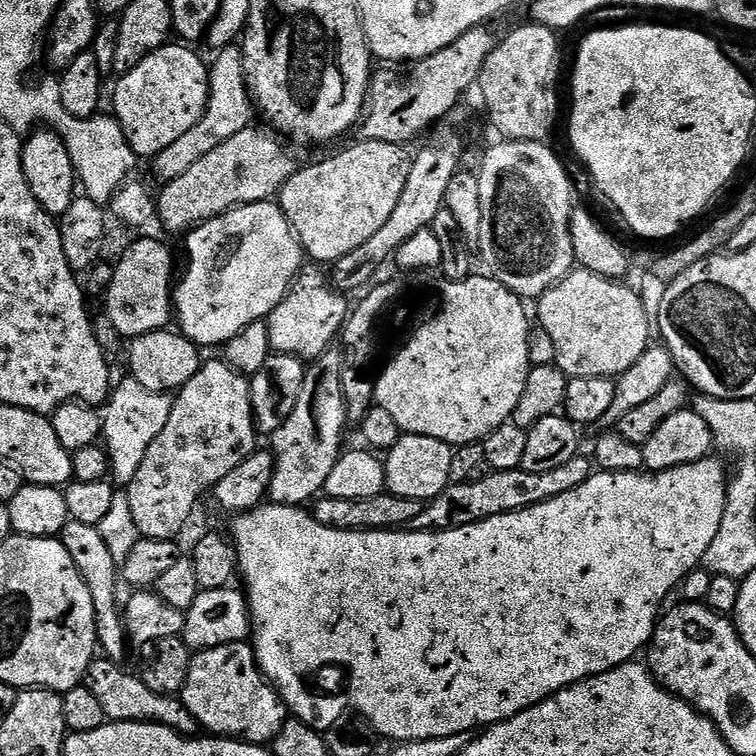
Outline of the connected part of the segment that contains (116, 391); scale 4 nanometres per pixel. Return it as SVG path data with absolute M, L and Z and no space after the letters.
M125 378L113 387L102 412L102 444L108 449L108 460L112 464L110 476L117 485L128 485L134 474L138 474L138 466L142 466L142 458L146 458L150 442L154 442L154 438L162 434L166 422L170 422L172 402L173 397L169 393L146 390L142 382L131 378Z

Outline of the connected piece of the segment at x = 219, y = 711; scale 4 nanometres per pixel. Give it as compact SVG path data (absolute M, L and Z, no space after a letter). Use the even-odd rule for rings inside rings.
M248 642L214 646L205 652L195 653L192 657L190 674L186 678L182 699L186 710L190 710L190 714L194 714L194 718L200 723L201 729L205 733L216 738L243 740L245 744L271 745L278 730L282 730L284 723L290 719L290 713L284 705L284 700L260 671L256 661L255 647Z

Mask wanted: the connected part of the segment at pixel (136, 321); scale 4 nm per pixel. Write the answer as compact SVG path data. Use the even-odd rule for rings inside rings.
M136 240L124 253L120 256L120 261L115 261L112 277L110 282L106 285L106 292L108 292L108 297L104 300L104 308L108 311L108 320L112 323L110 326L111 331L116 334L117 337L123 338L123 336L128 336L127 338L135 338L137 336L145 336L151 332L163 332L169 327L168 323L173 323L174 320L174 276L172 280L172 252L163 244L160 240Z

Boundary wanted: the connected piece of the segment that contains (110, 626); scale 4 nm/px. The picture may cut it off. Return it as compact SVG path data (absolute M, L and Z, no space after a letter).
M69 520L58 538L62 542L62 546L66 546L70 558L74 558L74 566L78 566L78 574L82 574L82 578L90 590L90 598L94 598L96 643L99 651L107 659L124 662L128 652L130 653L130 645L128 634L124 629L122 596L116 593L118 561L114 558L114 554L110 554L110 549L106 547L106 541L102 539L102 534L97 526L86 526L84 522Z

